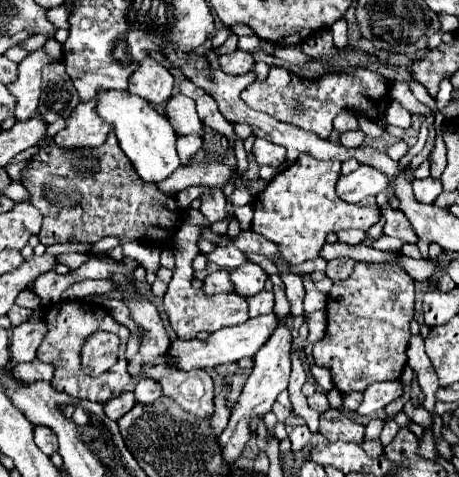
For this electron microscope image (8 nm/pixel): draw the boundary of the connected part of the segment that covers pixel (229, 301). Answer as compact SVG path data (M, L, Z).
M182 225L178 231L178 237L174 237L174 249L176 249L176 269L174 277L168 283L168 291L164 295L164 311L170 319L172 329L180 339L194 339L200 331L214 333L222 327L234 325L234 323L244 323L248 319L248 303L246 299L238 297L236 293L226 293L226 295L206 295L202 289L192 287L192 277L194 270L193 259L200 253L198 249L198 239L202 237L204 227L202 225Z

